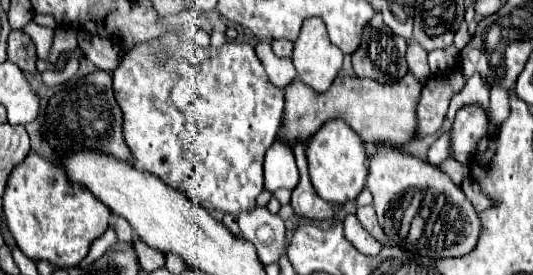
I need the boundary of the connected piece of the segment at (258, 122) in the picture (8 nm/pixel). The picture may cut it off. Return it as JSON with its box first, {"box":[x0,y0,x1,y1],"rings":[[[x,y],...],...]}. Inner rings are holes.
{"box":[113,32,285,218],"rings":[[[167,32],[157,40],[151,40],[151,42],[145,42],[141,46],[133,46],[131,50],[127,50],[119,68],[113,72],[113,92],[115,92],[117,104],[123,112],[123,136],[125,136],[125,142],[127,142],[131,154],[133,154],[135,166],[139,170],[151,172],[151,174],[159,176],[163,182],[167,182],[169,186],[187,192],[189,198],[193,202],[197,202],[199,206],[203,206],[205,210],[217,210],[221,214],[231,214],[233,218],[237,218],[239,212],[247,212],[247,210],[255,208],[255,200],[265,188],[265,184],[263,184],[263,156],[265,156],[267,148],[275,142],[277,132],[281,128],[283,108],[285,108],[285,92],[271,84],[271,80],[267,78],[265,68],[259,62],[253,46],[239,44],[239,42],[225,42],[219,48],[213,48],[213,46],[201,48],[193,40],[183,38],[181,34]],[[159,54],[163,54],[165,60],[159,60]]]}

